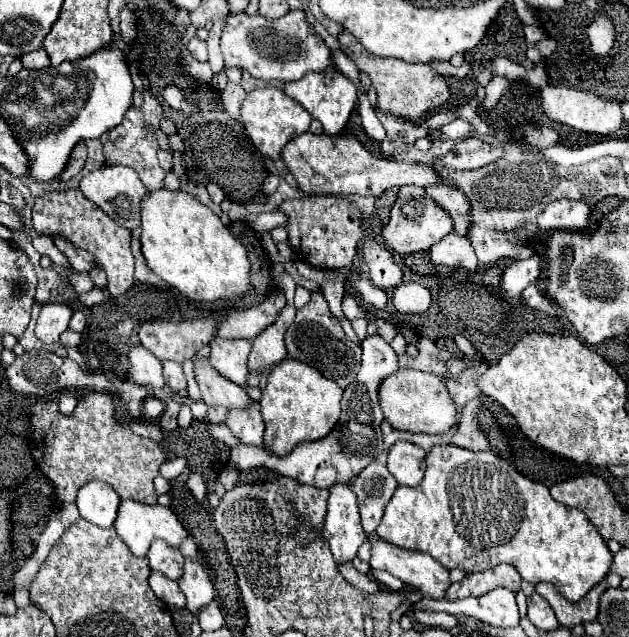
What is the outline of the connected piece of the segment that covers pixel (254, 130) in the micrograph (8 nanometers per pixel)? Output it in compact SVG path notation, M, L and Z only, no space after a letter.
M266 86L266 88L256 88L252 92L248 92L242 108L242 122L246 128L246 134L250 136L250 140L254 142L254 146L268 158L278 160L280 158L280 150L296 136L308 132L310 128L310 120L312 116L292 98L288 98L282 90L274 88L274 86Z

